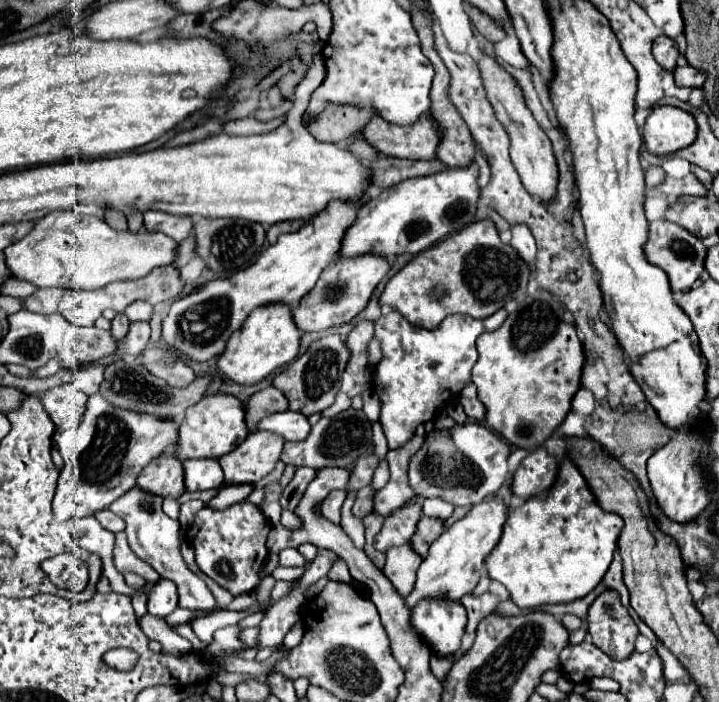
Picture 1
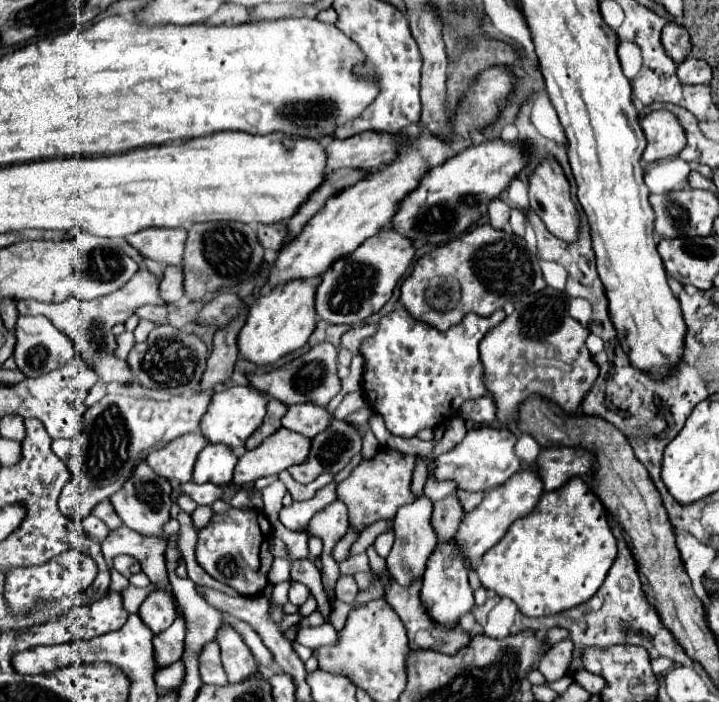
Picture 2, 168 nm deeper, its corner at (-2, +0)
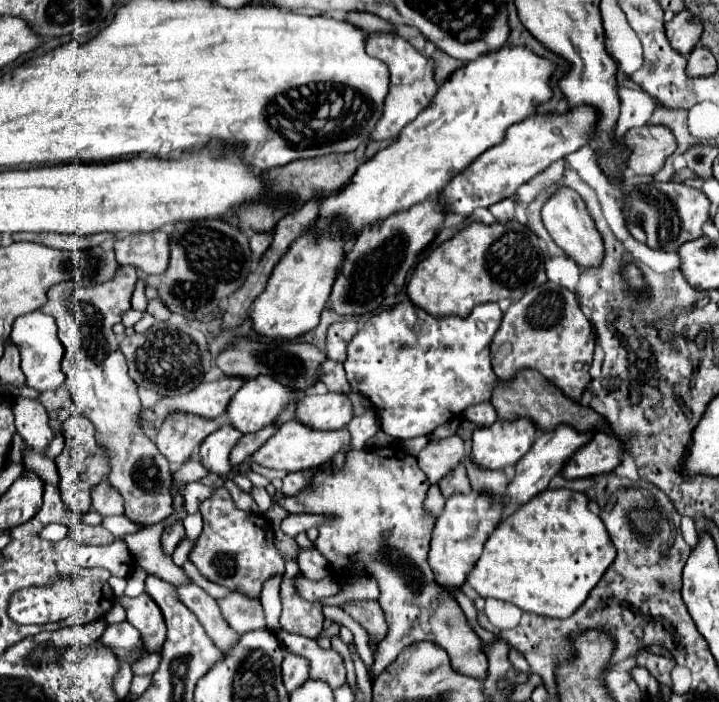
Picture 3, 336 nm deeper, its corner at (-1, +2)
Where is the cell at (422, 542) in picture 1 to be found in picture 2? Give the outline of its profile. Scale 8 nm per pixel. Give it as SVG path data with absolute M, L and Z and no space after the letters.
M450 495L450 497L446 497L446 499L434 503L432 527L434 527L434 531L436 531L438 545L448 543L448 541L456 535L462 517L464 517L464 511L462 511L462 507L460 507L456 495Z

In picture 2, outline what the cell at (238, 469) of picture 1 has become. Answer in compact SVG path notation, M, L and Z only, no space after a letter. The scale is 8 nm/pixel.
M280 427L266 437L256 449L248 449L238 457L234 467L234 485L250 485L260 477L278 475L294 463L302 463L308 457L310 439L290 429Z

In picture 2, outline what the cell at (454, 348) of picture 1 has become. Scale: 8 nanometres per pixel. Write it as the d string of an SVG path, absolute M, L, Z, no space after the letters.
M404 307L384 315L378 331L362 341L360 355L364 357L362 391L370 407L384 417L386 429L398 437L414 437L424 427L434 429L442 425L458 413L464 401L488 395L482 383L478 343L504 317L502 309L490 317L468 313L462 323L442 333L414 321Z

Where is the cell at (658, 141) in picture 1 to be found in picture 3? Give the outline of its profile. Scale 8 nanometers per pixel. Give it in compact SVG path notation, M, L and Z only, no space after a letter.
M663 125L629 129L623 137L623 143L629 151L625 165L637 175L655 175L677 147L675 137Z

